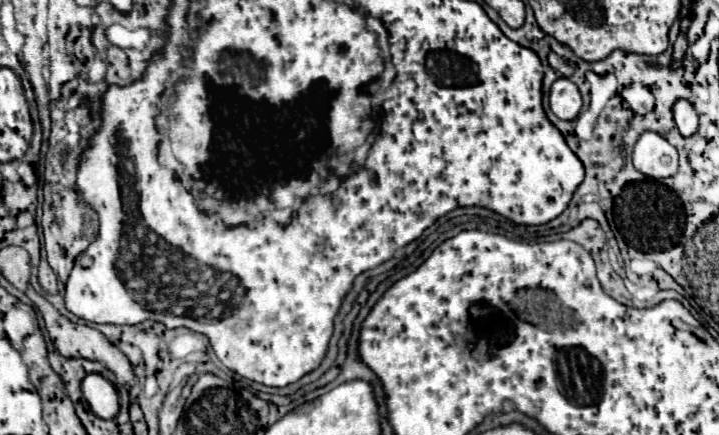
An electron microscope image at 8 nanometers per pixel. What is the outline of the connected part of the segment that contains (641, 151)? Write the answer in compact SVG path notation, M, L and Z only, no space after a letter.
M643 132L633 150L633 166L649 178L661 180L677 172L677 150L657 132Z

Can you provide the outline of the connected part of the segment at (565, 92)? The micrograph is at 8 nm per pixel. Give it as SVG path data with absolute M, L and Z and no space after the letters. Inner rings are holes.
M559 78L551 86L549 104L559 120L575 120L581 112L583 100L579 88L569 78Z

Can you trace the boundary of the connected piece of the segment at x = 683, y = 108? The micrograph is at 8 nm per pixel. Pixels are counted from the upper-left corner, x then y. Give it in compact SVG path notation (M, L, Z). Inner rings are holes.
M685 98L677 100L675 106L673 106L673 118L675 118L675 124L681 132L681 136L693 136L699 128L699 114L697 110L693 108L693 104Z

